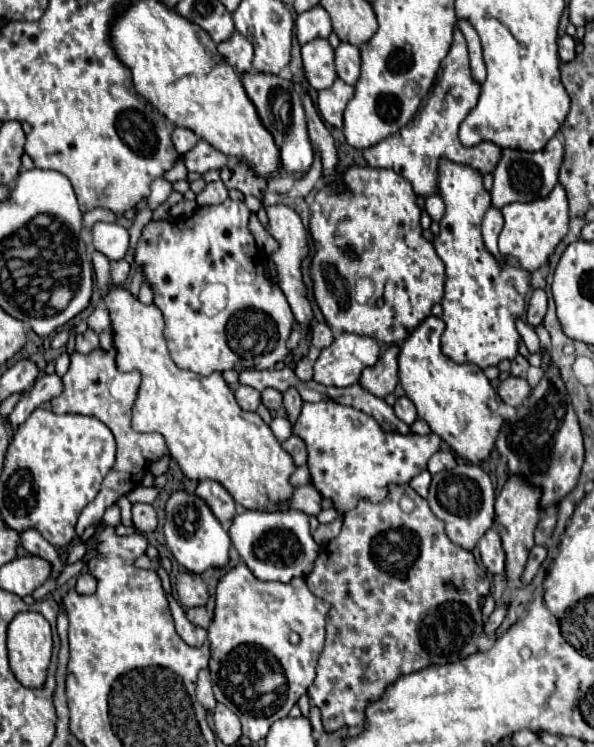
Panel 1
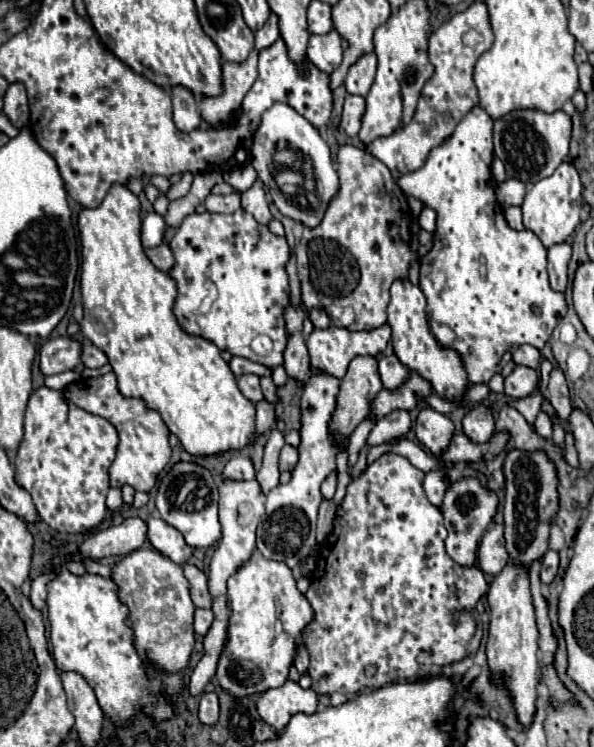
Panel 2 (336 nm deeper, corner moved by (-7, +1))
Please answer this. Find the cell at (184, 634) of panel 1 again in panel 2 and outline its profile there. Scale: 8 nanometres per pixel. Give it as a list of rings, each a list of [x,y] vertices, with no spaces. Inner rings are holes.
[[[197,609],[195,611],[195,633],[205,637],[211,623],[213,623],[213,619],[215,619],[215,615],[213,615],[211,609]]]

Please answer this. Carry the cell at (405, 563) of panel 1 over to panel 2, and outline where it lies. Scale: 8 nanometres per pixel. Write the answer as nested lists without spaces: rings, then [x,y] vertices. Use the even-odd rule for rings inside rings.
[[[385,453],[381,455],[377,461],[373,461],[365,473],[351,481],[351,485],[347,487],[347,495],[343,499],[343,503],[337,507],[337,517],[333,523],[333,533],[327,537],[327,541],[321,545],[319,555],[317,555],[317,569],[313,571],[311,577],[311,587],[305,593],[307,601],[311,603],[313,611],[315,611],[315,619],[311,623],[311,627],[305,629],[303,639],[311,657],[311,665],[309,665],[309,677],[313,681],[311,689],[317,695],[333,695],[333,693],[343,693],[343,695],[357,695],[363,693],[365,689],[379,689],[387,683],[395,683],[395,681],[403,681],[403,679],[417,679],[417,677],[425,677],[431,673],[433,667],[443,667],[443,665],[451,665],[455,661],[461,661],[467,651],[467,643],[473,639],[477,623],[475,623],[475,605],[477,601],[483,597],[483,593],[487,591],[487,581],[483,577],[483,571],[479,567],[463,567],[459,563],[455,563],[447,551],[445,551],[445,539],[448,532],[444,526],[444,517],[441,511],[429,503],[427,495],[423,493],[423,477],[425,473],[419,471],[417,467],[413,467],[405,457],[397,455],[397,453]],[[367,663],[375,663],[377,665],[377,673],[375,677],[365,677],[363,667]]]

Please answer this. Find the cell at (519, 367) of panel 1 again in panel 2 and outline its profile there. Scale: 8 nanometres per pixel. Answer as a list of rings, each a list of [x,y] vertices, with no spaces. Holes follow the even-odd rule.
[[[521,345],[513,351],[513,361],[517,365],[525,365],[525,367],[531,367],[531,369],[539,369],[539,361],[541,361],[541,355],[535,347],[531,345]]]

